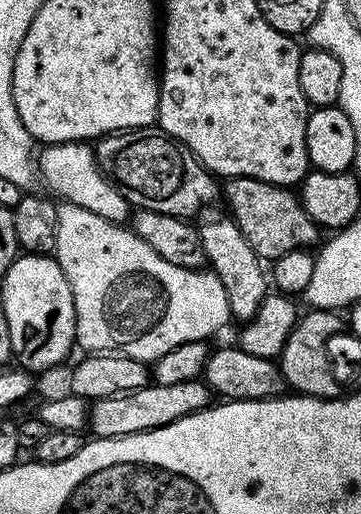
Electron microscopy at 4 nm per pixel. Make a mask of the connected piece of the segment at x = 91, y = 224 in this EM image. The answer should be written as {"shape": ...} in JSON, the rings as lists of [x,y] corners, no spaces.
{"shape":[[[65,202],[59,203],[57,209],[58,229],[53,255],[72,286],[76,310],[74,335],[83,353],[117,352],[119,356],[153,362],[168,354],[172,346],[210,338],[231,319],[224,286],[212,271],[181,268],[168,262],[129,227],[113,224],[111,220],[100,218],[100,214],[92,214],[92,210]]]}

